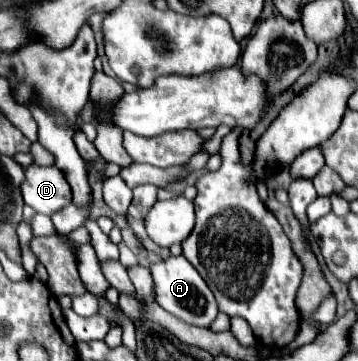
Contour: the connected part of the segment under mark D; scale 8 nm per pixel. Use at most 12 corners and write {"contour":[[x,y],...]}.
{"contour":[[27,167],[21,193],[49,217],[73,203],[57,167]]}

